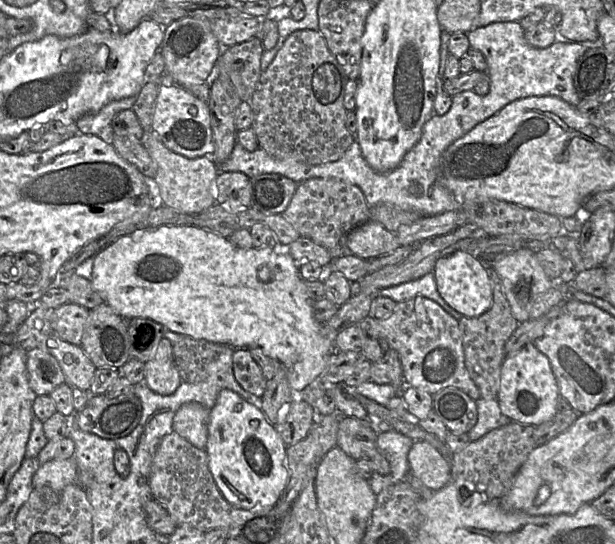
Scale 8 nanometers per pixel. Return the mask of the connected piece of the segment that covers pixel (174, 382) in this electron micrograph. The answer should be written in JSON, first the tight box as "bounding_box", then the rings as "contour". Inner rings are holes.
{"bounding_box":[145,338,182,395],"contour":[[[162,338],[154,355],[145,364],[145,384],[160,395],[173,394],[182,379],[174,362],[172,343]]]}

